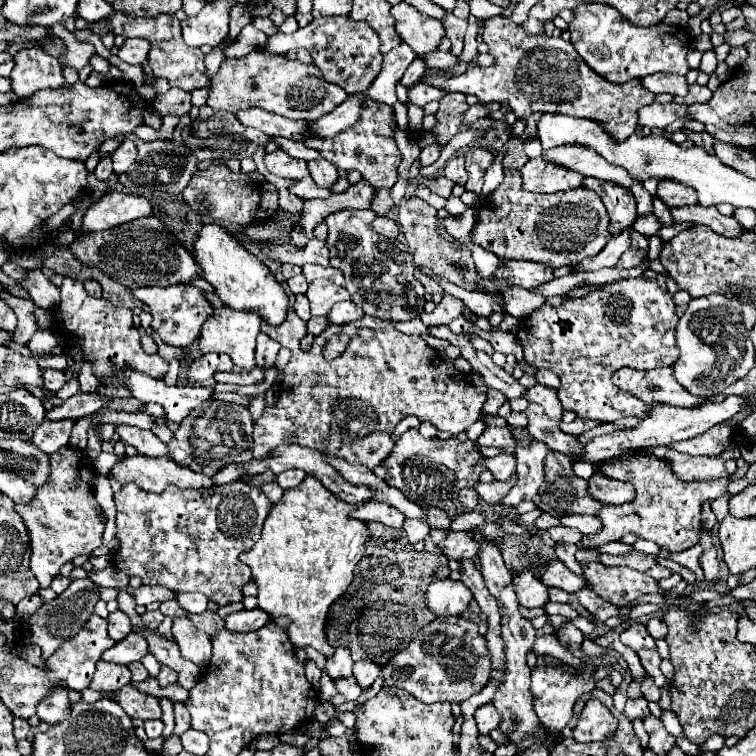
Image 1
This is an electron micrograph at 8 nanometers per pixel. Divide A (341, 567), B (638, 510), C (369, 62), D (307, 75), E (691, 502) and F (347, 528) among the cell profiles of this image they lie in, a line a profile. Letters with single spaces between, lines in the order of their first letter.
A F
B E
C
D

